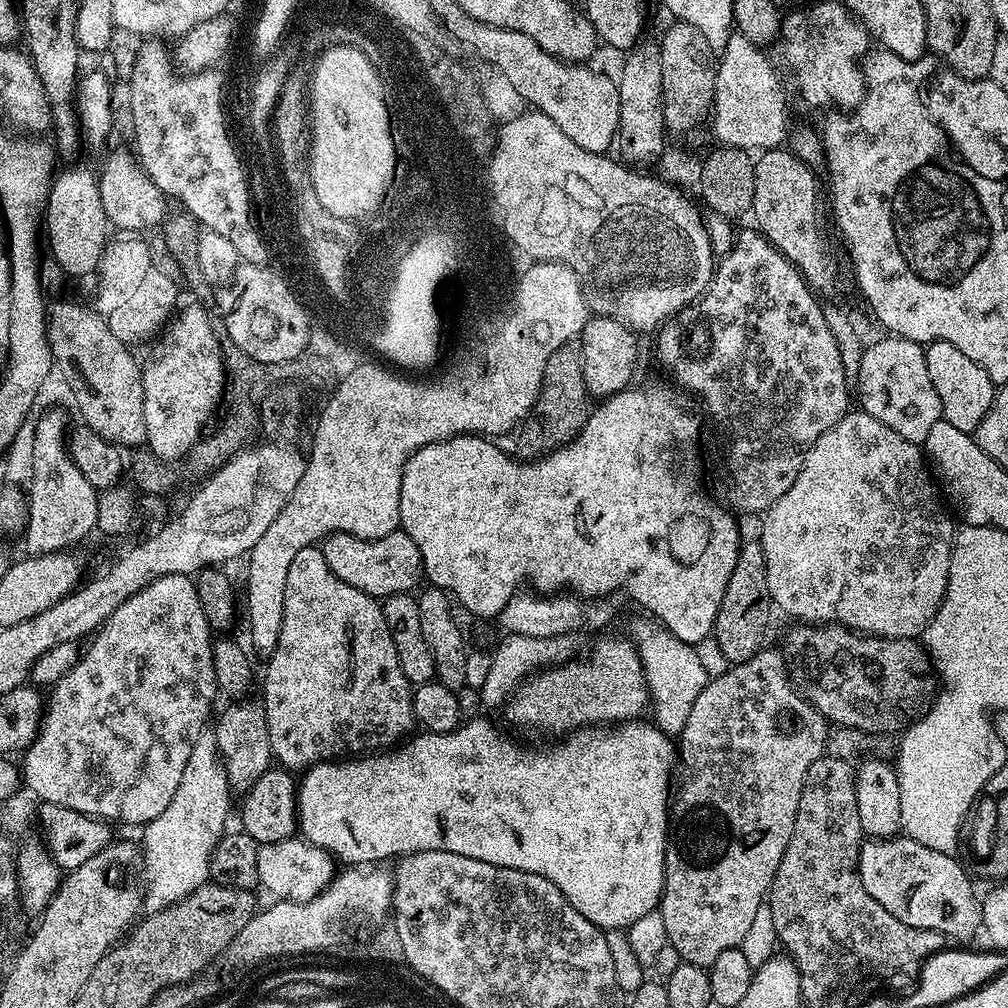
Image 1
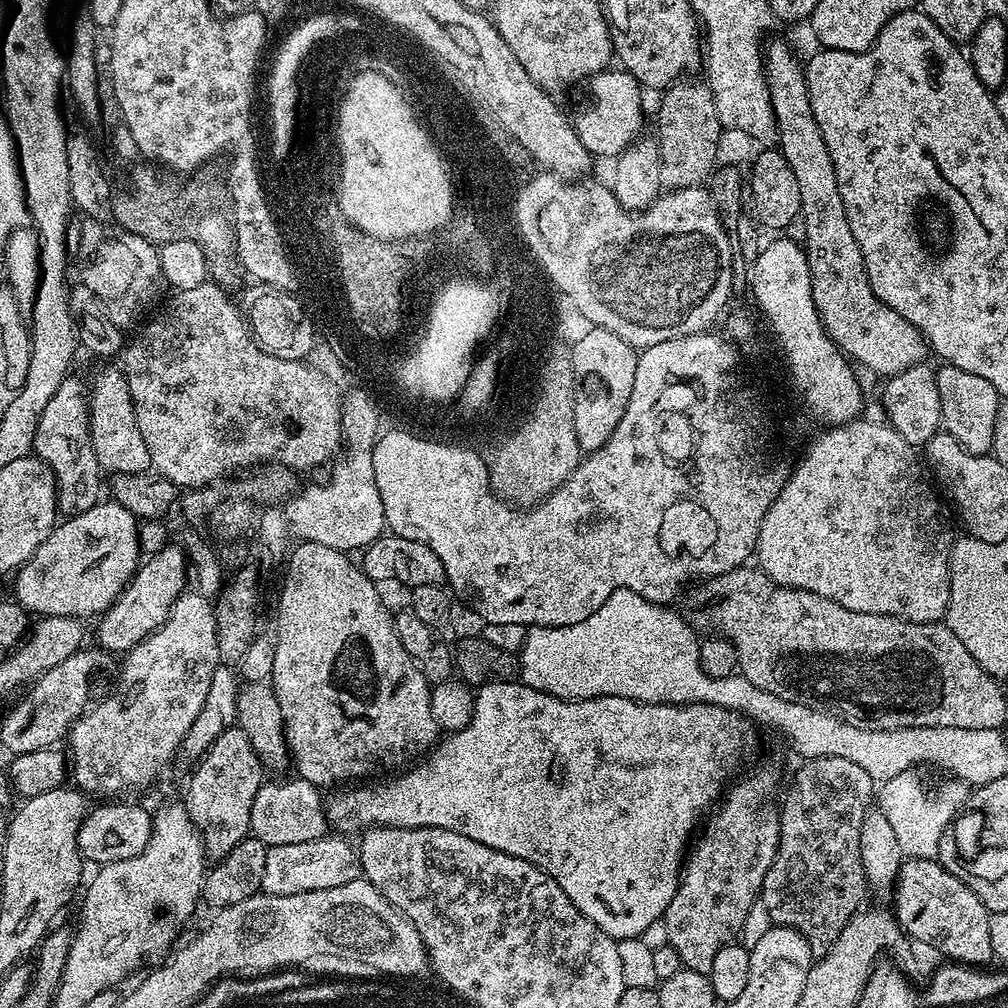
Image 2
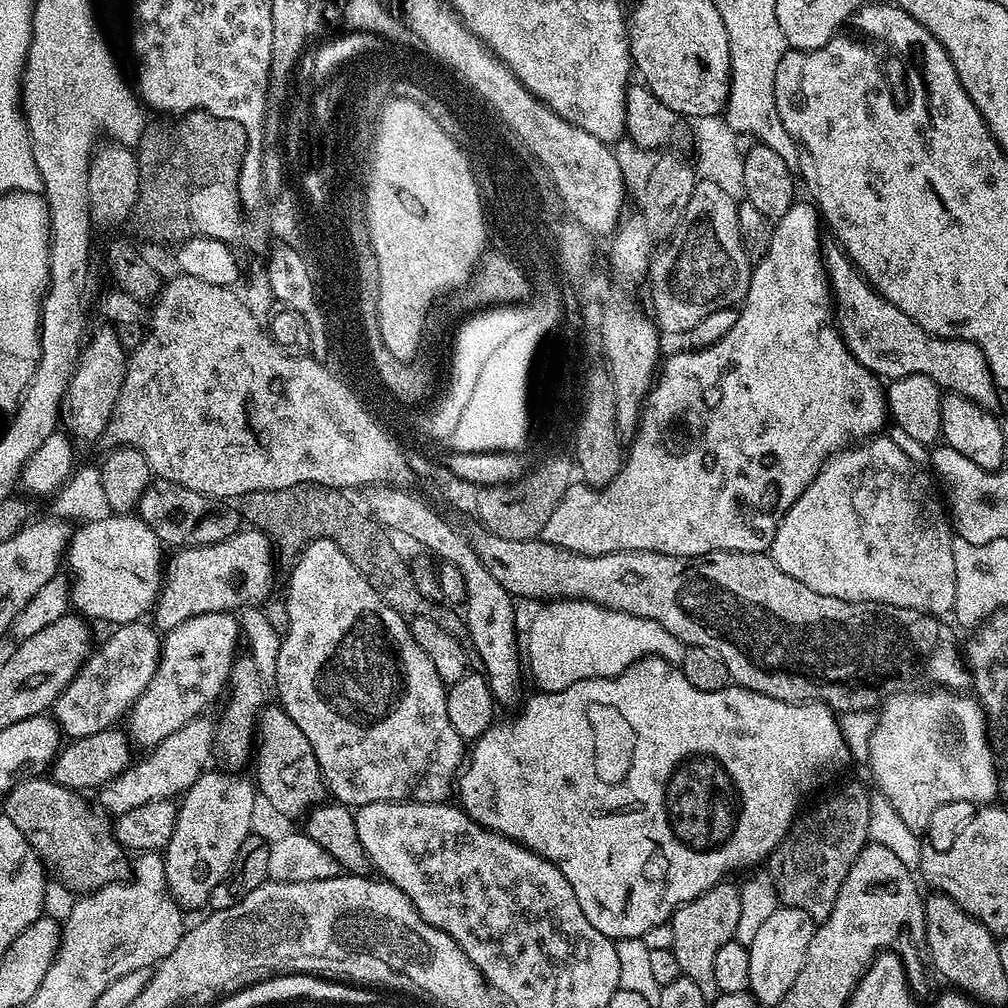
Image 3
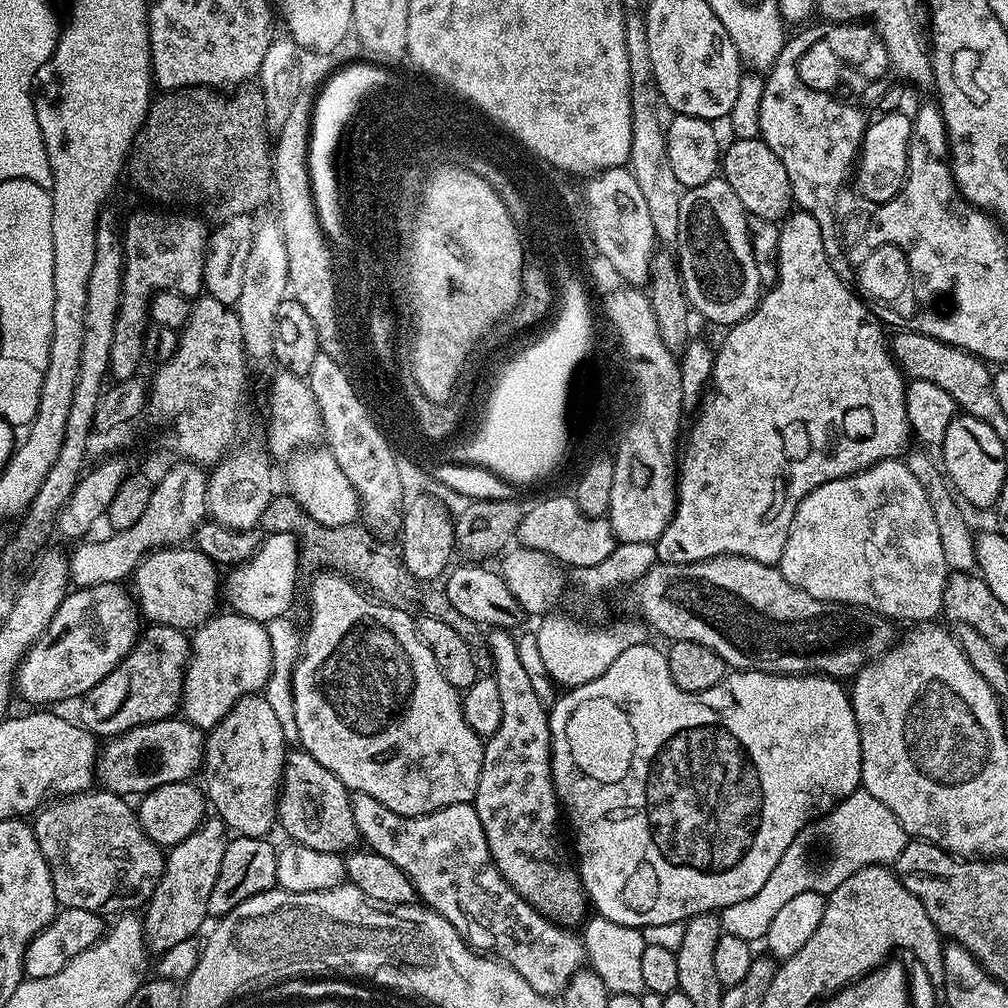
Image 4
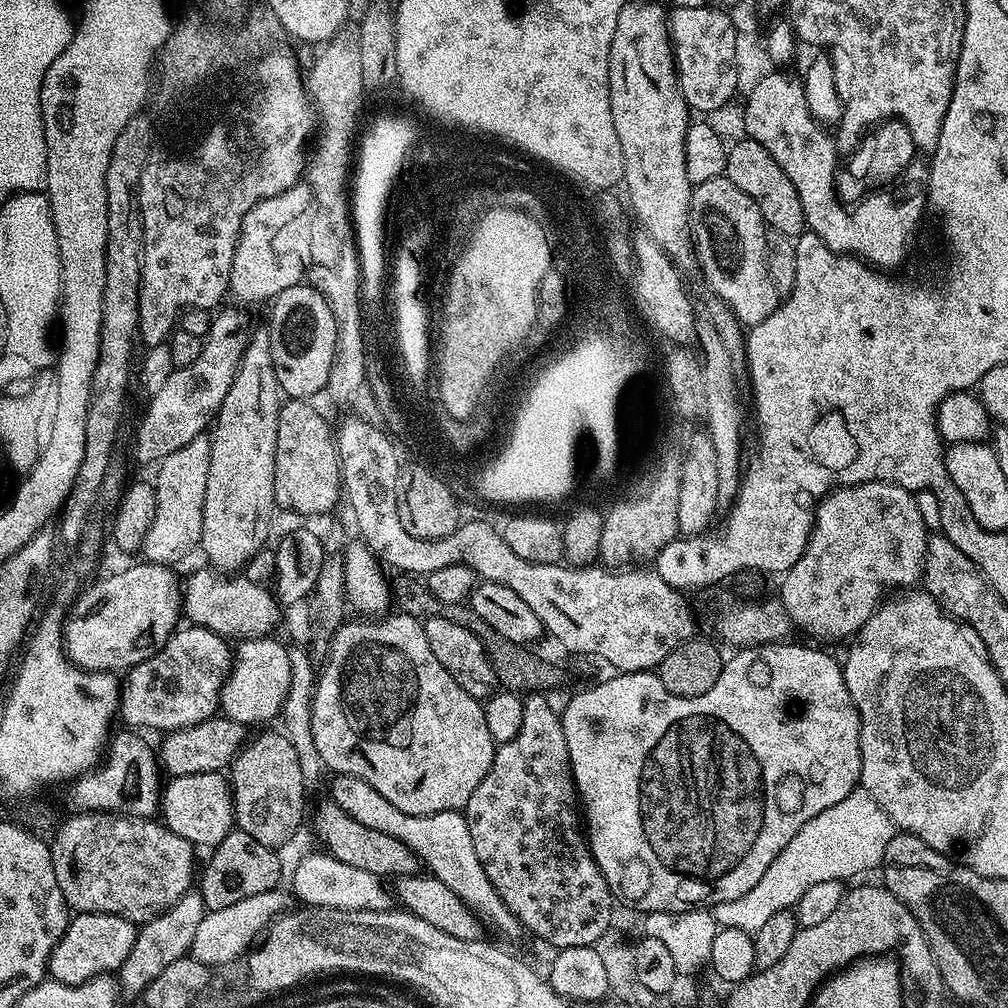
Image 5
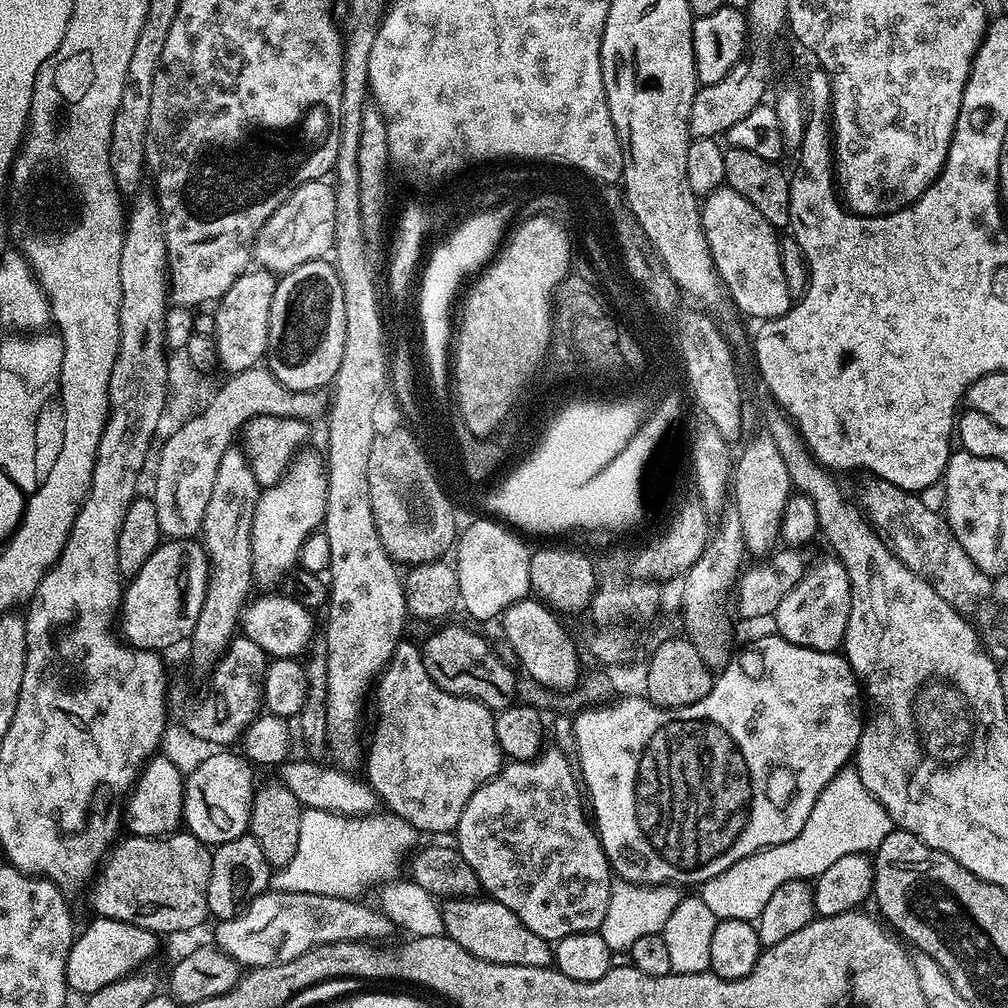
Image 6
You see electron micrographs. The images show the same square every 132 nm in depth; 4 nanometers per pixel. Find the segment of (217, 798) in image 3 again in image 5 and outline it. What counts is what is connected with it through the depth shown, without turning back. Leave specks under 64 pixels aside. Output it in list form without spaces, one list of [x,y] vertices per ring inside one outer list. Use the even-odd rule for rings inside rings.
[[[193,890],[178,898],[178,902],[174,902],[174,906],[162,914],[139,925],[134,938],[134,950],[130,950],[130,958],[122,962],[118,973],[118,987],[125,997],[139,997],[166,966],[191,953],[194,934],[205,911],[204,899],[200,897],[199,891]]]

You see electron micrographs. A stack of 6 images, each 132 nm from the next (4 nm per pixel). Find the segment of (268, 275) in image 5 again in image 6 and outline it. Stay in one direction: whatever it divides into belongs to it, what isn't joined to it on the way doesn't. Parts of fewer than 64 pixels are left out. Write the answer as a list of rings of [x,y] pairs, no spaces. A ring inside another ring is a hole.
[[[327,179],[311,180],[286,198],[274,214],[262,226],[252,243],[253,261],[263,271],[273,274],[293,272],[311,260],[327,257],[334,242],[334,222],[336,221],[336,190]]]

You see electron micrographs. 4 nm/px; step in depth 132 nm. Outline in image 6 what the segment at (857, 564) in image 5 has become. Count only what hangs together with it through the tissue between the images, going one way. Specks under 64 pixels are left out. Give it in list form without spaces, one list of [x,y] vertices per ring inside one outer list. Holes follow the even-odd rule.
[[[829,558],[821,564],[813,563],[798,586],[794,586],[794,590],[790,590],[790,594],[778,602],[778,610],[775,612],[778,635],[786,638],[786,642],[794,642],[810,650],[835,652],[844,642],[851,601],[850,578],[839,560]]]

